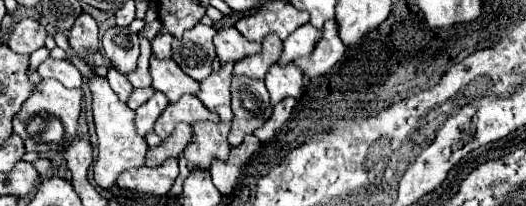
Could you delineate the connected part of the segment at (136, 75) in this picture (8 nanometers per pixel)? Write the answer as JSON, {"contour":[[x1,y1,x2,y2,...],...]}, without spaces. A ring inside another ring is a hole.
{"contour":[[139,33,139,41,141,41,141,55,139,55,139,61,137,61,137,69,127,73,127,79,133,87,151,87,151,75,149,75,151,43,143,33]]}

